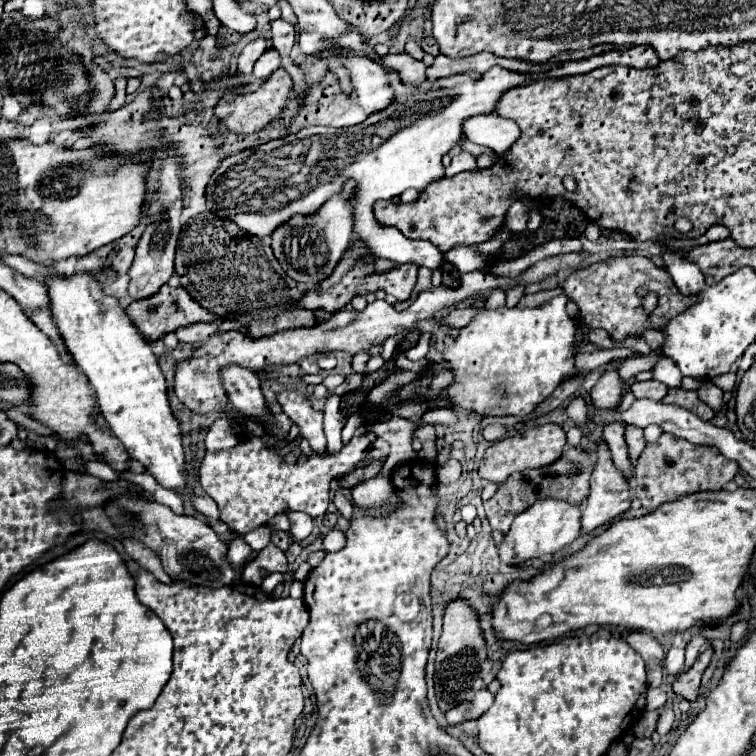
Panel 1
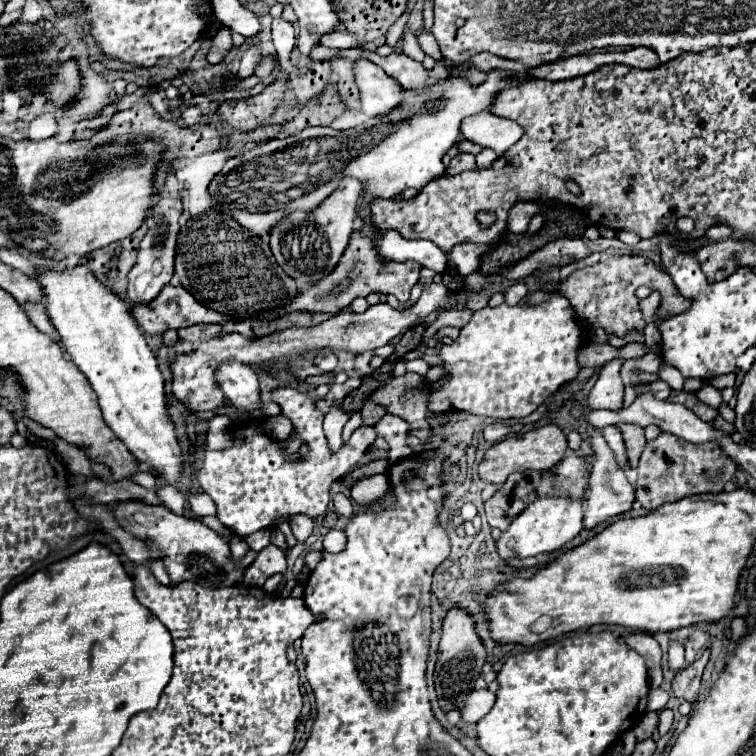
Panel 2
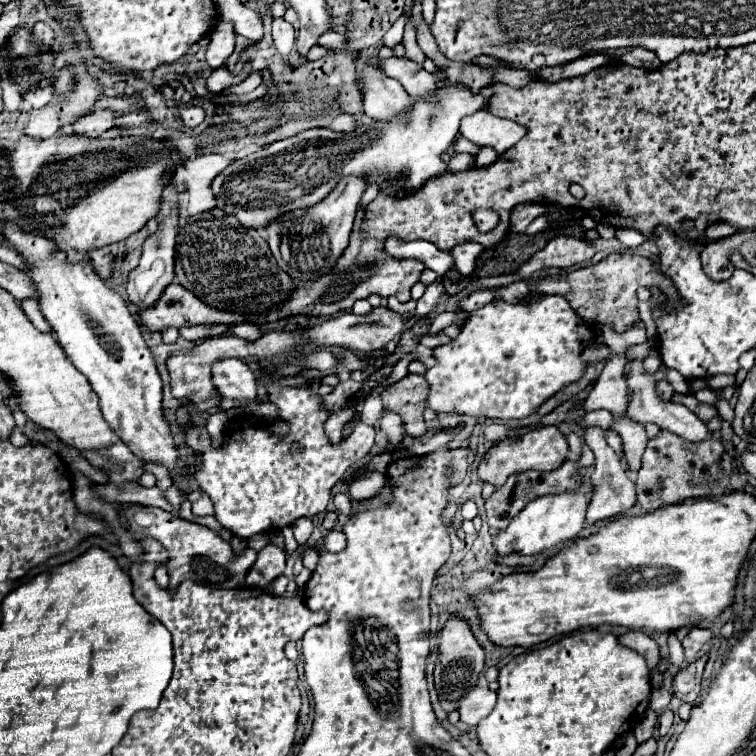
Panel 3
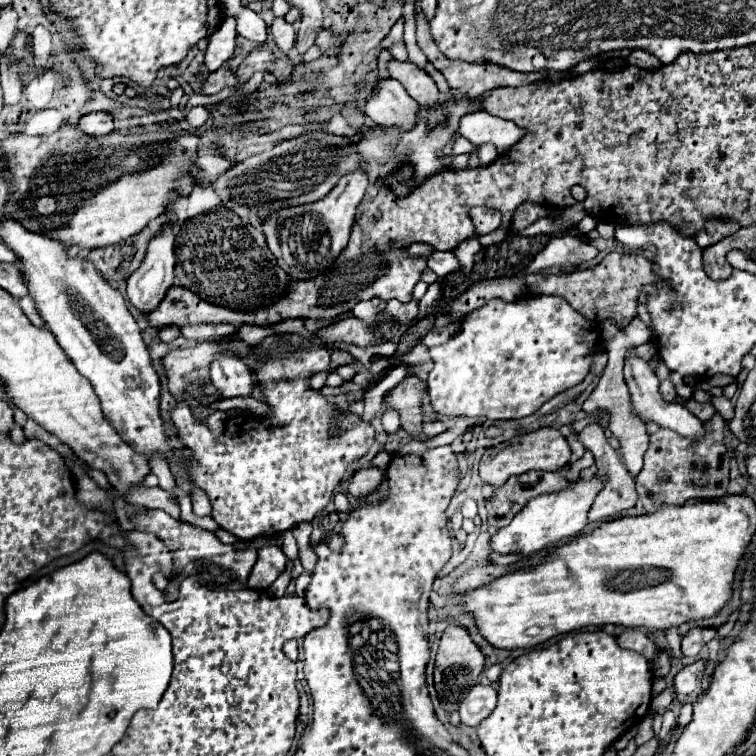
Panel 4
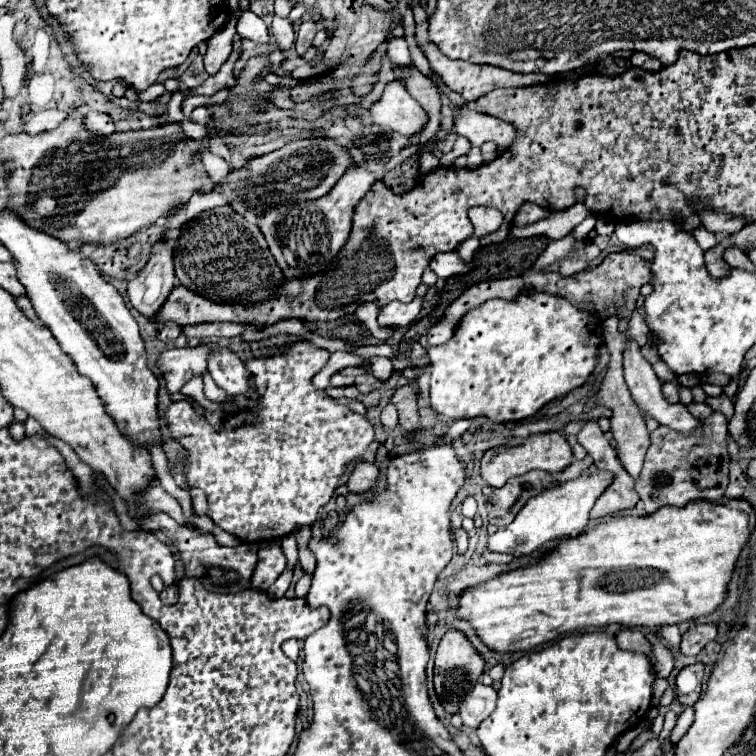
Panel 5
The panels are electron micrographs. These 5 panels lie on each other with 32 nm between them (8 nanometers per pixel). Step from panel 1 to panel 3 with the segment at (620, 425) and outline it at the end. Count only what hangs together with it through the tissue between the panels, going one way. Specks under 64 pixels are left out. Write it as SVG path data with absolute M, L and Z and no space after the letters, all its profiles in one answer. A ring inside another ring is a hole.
M608 428L604 434L606 434L606 442L608 442L608 446L610 446L620 458L624 458L624 454L622 454L622 438L620 438L612 428Z

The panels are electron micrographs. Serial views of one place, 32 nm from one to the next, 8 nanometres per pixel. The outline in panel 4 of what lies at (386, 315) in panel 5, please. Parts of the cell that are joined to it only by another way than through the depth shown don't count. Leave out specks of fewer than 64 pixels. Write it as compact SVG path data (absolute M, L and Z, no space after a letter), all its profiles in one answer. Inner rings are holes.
M391 299L387 302L386 307L382 312L386 318L392 318L400 322L401 325L408 325L418 315L419 300L412 299L408 303L402 303L396 299Z

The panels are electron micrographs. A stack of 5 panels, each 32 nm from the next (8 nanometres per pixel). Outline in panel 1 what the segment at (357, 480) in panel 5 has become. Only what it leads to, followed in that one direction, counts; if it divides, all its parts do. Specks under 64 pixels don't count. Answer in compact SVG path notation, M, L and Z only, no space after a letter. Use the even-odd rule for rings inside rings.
M382 476L370 478L370 480L366 480L366 482L352 488L352 500L354 500L354 506L358 506L358 508L382 506L392 496L398 496L398 492L396 492L392 480L382 478Z

